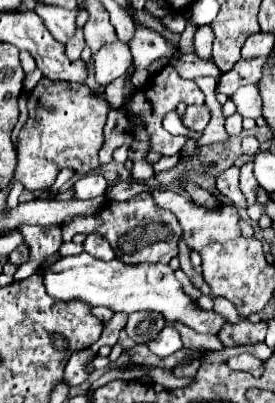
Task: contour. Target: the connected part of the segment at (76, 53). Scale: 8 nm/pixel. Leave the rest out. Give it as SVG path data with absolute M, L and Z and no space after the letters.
M78 28L76 36L66 44L66 56L68 56L70 60L80 60L80 52L82 52L84 46L86 46L86 44L84 44L84 36L82 36L82 30Z

